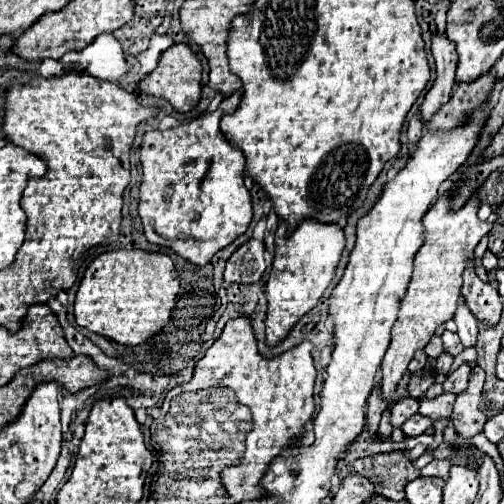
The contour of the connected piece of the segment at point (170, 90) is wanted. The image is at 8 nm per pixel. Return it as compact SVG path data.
M173 44L161 54L157 68L139 82L139 90L149 96L165 98L177 112L189 112L197 106L201 96L201 62L187 44Z

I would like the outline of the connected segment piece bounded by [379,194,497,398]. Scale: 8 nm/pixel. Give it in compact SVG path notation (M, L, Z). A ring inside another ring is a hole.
M443 194L435 206L423 216L425 226L425 240L421 248L415 254L415 268L409 282L409 288L405 296L401 298L401 308L397 322L391 332L391 346L381 362L381 398L391 398L395 394L395 388L403 374L407 372L407 366L417 350L423 350L431 336L435 334L435 328L441 326L445 320L453 318L453 312L459 302L459 290L461 290L461 274L465 270L465 260L473 258L473 250L479 244L479 240L489 234L493 222L497 216L491 216L489 220L481 222L477 218L479 200L473 196L463 208L451 210L449 196Z

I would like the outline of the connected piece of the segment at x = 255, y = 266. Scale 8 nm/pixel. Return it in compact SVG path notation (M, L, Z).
M255 238L239 246L225 264L225 282L249 284L249 282L261 280L265 272L263 250L265 250L265 244Z

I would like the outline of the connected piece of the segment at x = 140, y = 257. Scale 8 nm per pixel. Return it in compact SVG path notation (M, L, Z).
M141 248L103 252L81 278L75 294L75 322L119 344L137 346L169 322L179 290L179 276L167 254Z

